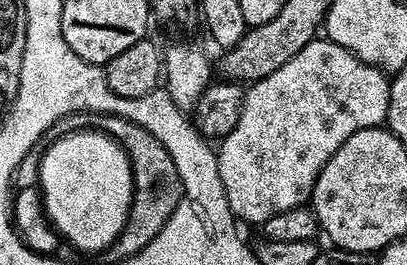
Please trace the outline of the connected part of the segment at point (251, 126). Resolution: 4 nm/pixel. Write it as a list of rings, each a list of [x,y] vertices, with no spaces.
[[[315,39],[308,42],[282,67],[277,67],[272,74],[265,75],[259,81],[253,82],[246,89],[246,98],[242,104],[240,119],[236,119],[236,127],[232,127],[232,131],[227,137],[221,138],[216,149],[220,183],[224,183],[224,195],[228,195],[228,207],[233,211],[235,218],[239,222],[245,223],[247,221],[248,224],[254,225],[254,227],[260,227],[265,221],[272,219],[272,215],[280,215],[280,211],[290,211],[305,206],[310,200],[310,193],[314,190],[314,184],[320,175],[320,171],[326,166],[328,159],[332,159],[332,155],[336,155],[336,151],[340,151],[343,143],[352,139],[352,135],[356,135],[356,131],[377,129],[385,122],[388,115],[390,83],[391,78],[383,70],[378,69],[375,65],[364,63],[359,57],[352,55],[347,49],[340,47],[336,42],[329,39]]]

